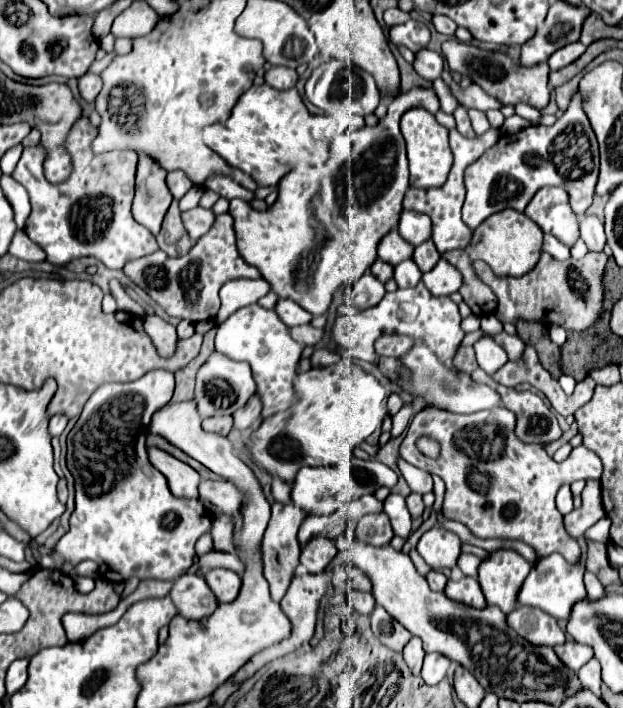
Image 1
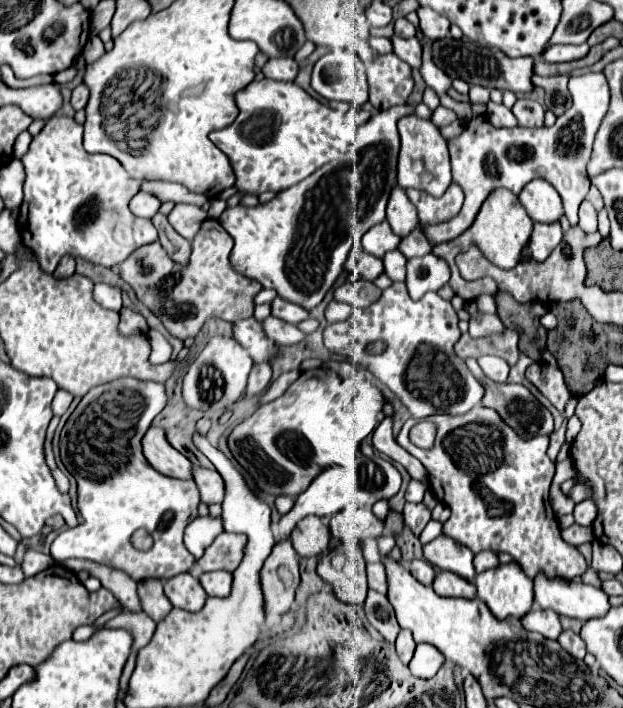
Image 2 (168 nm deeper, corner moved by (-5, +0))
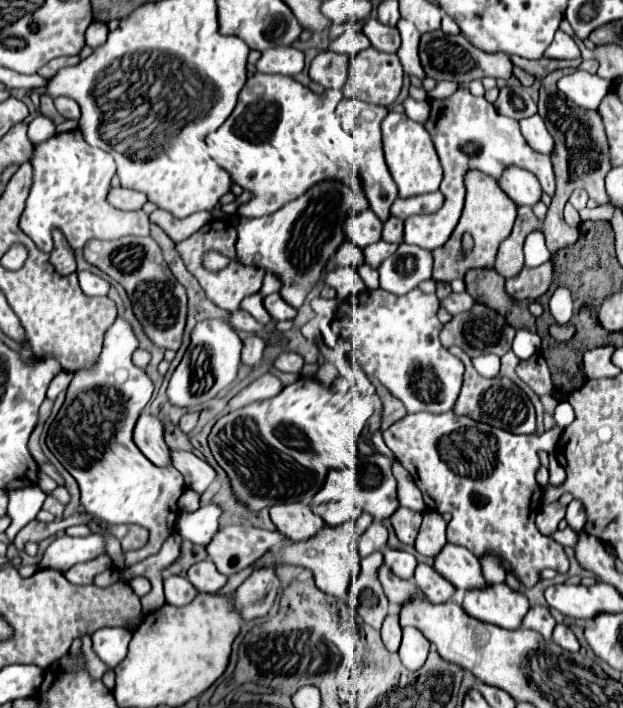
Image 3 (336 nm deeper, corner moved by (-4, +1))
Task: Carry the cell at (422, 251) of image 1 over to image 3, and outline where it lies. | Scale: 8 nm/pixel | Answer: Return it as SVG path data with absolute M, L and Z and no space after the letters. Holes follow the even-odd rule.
M393 217L391 221L383 223L383 239L389 243L401 245L403 243L403 221Z

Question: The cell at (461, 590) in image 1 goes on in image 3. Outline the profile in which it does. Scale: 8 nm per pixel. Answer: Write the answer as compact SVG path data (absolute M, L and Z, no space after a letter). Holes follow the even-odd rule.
M425 563L417 565L415 581L417 581L417 587L423 593L427 593L427 599L433 599L433 603L445 603L457 591L443 575L439 575L433 567L429 567Z

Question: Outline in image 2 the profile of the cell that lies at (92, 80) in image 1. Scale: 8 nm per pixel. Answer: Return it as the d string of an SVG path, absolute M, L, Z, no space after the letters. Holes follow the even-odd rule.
M80 84L80 86L76 86L76 88L72 90L70 104L72 104L74 110L82 110L82 108L86 106L86 102L88 102L88 88L86 88L84 84Z

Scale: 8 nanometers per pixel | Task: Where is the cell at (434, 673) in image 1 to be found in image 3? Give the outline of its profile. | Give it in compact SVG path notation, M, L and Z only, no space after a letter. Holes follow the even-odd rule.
M413 627L403 629L403 641L401 641L399 655L401 655L403 665L409 671L419 671L425 665L425 661L429 657L429 647L431 647L431 643L427 641L427 637L421 631L417 631Z

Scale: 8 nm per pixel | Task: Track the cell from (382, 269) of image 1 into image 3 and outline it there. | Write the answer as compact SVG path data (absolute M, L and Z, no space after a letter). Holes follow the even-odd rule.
M343 243L343 247L339 247L335 259L331 259L329 267L335 269L335 267L361 267L365 263L365 257L363 257L363 251L359 247L355 247L353 243Z

